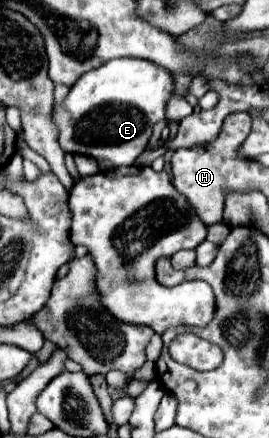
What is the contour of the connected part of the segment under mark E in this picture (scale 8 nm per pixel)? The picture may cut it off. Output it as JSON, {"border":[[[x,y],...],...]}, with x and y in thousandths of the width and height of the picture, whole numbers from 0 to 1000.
{"border":[[[431,132],[320,164],[245,228],[201,247],[201,279],[223,297],[223,333],[253,352],[305,352],[357,365],[409,365],[439,379],[491,379],[535,347],[565,288],[617,274],[617,237],[647,215],[639,169],[550,137]]]}

